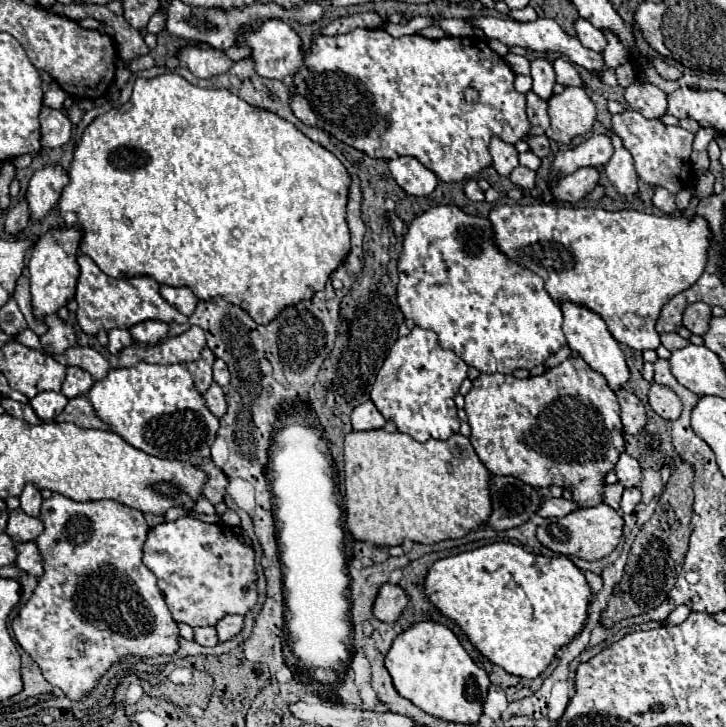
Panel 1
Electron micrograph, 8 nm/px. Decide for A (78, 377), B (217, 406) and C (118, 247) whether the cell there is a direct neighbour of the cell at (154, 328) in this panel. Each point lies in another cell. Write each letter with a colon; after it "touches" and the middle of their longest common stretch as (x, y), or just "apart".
A: apart
B: apart
C: apart

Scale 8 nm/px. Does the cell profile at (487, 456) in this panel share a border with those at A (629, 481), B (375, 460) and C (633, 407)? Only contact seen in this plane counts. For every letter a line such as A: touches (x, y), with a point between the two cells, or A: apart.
A: touches (618, 459)
B: touches (478, 456)
C: touches (619, 413)

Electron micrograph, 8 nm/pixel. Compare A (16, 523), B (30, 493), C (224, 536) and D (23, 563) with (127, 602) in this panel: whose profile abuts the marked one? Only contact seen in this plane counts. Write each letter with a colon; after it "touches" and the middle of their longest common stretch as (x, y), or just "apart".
A: touches (42, 530)
B: touches (40, 507)
C: touches (156, 580)
D: touches (40, 557)

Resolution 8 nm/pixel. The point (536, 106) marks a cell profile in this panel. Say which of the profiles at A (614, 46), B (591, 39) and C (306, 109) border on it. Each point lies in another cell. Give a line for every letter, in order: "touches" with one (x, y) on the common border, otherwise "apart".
A: apart
B: apart
C: touches (526, 115)

